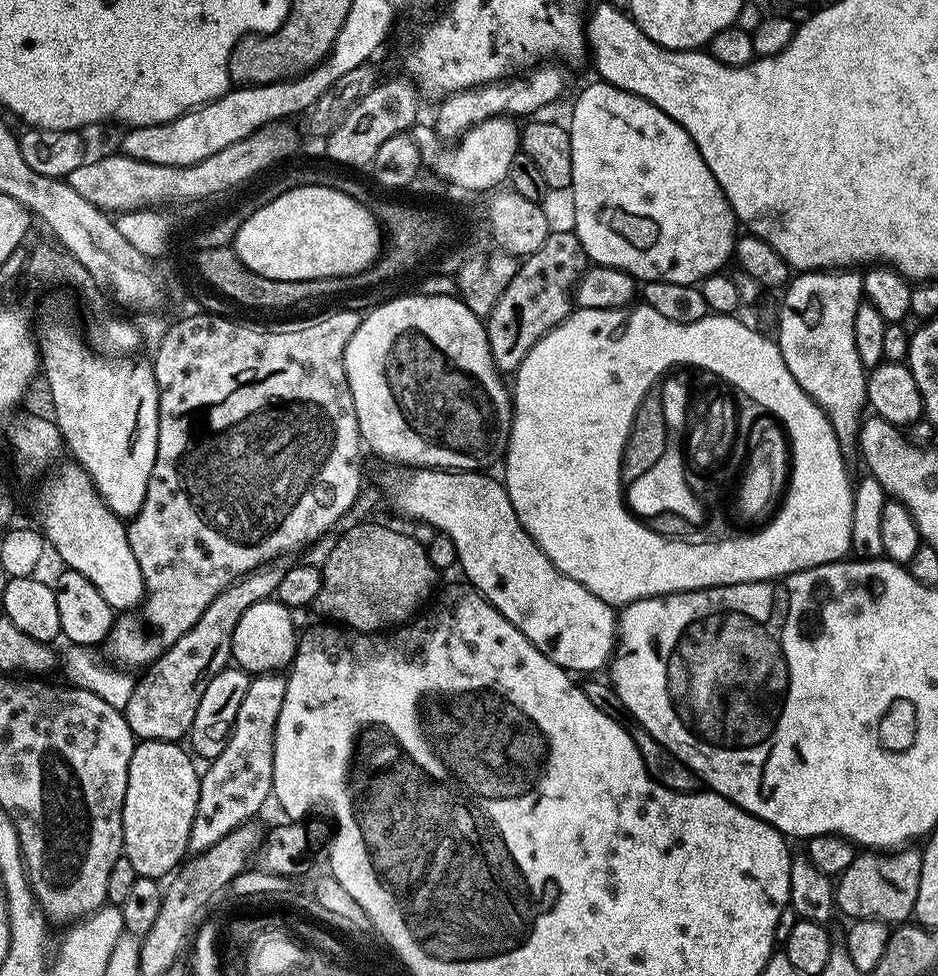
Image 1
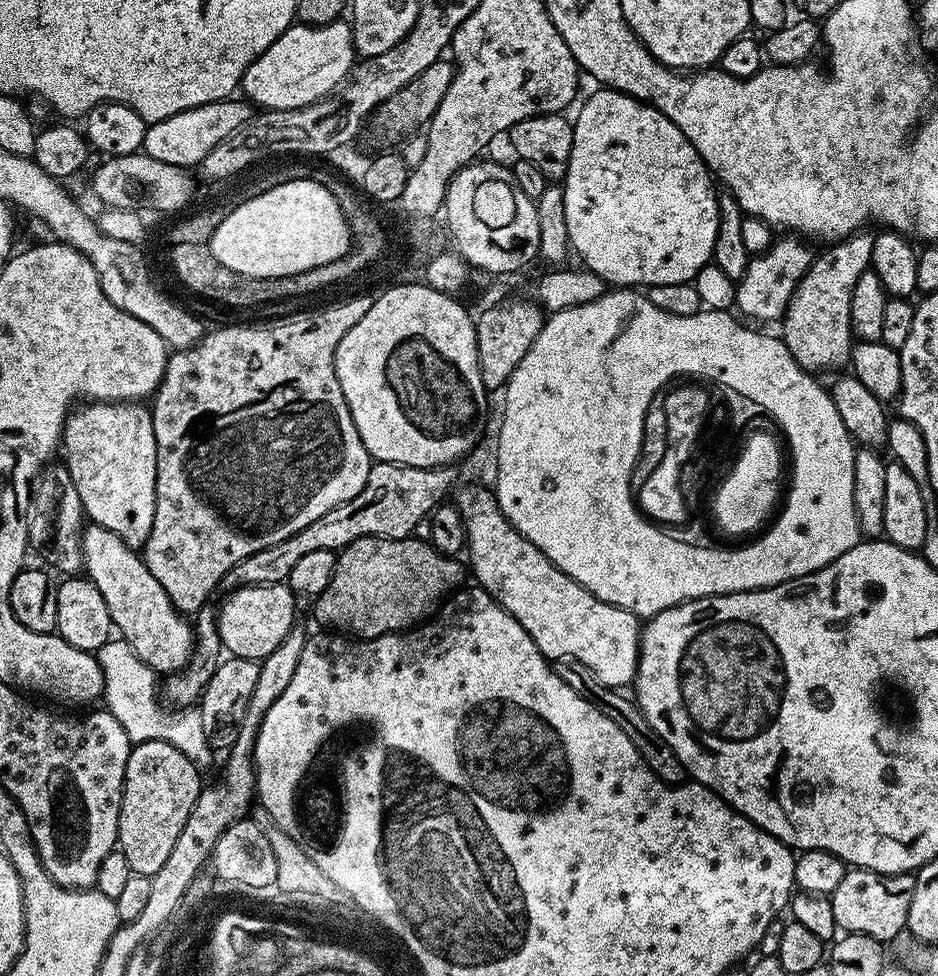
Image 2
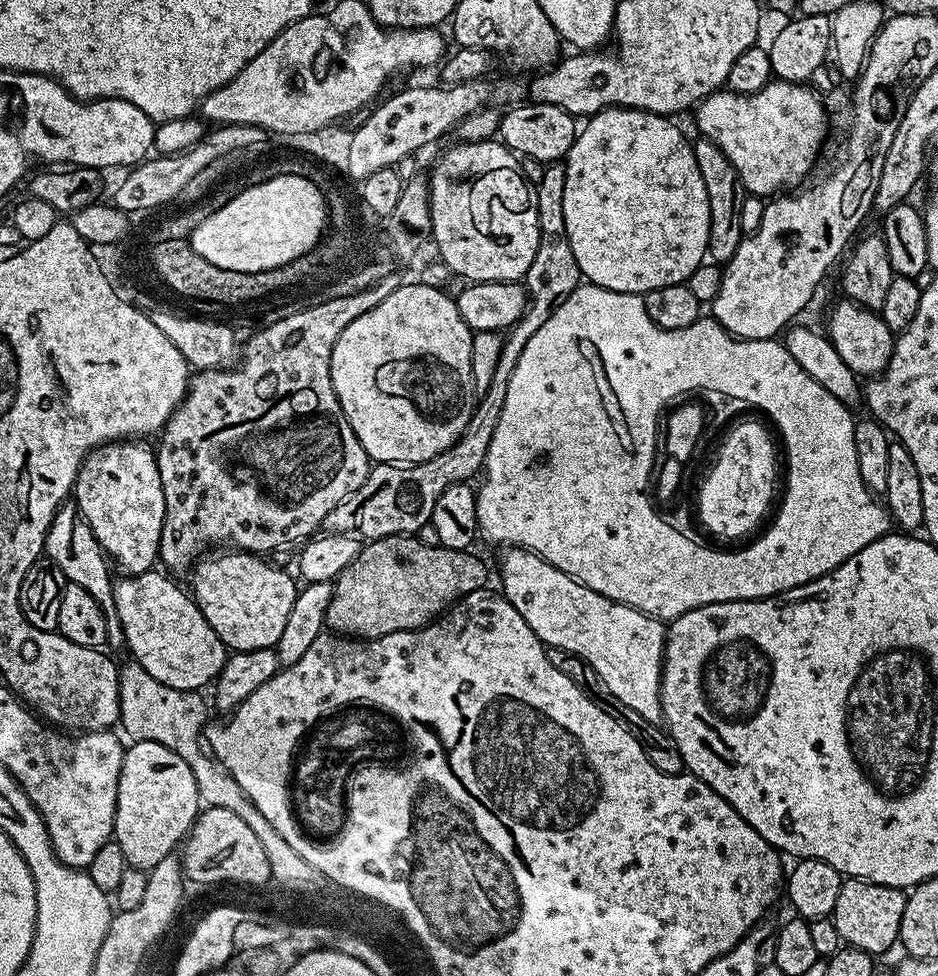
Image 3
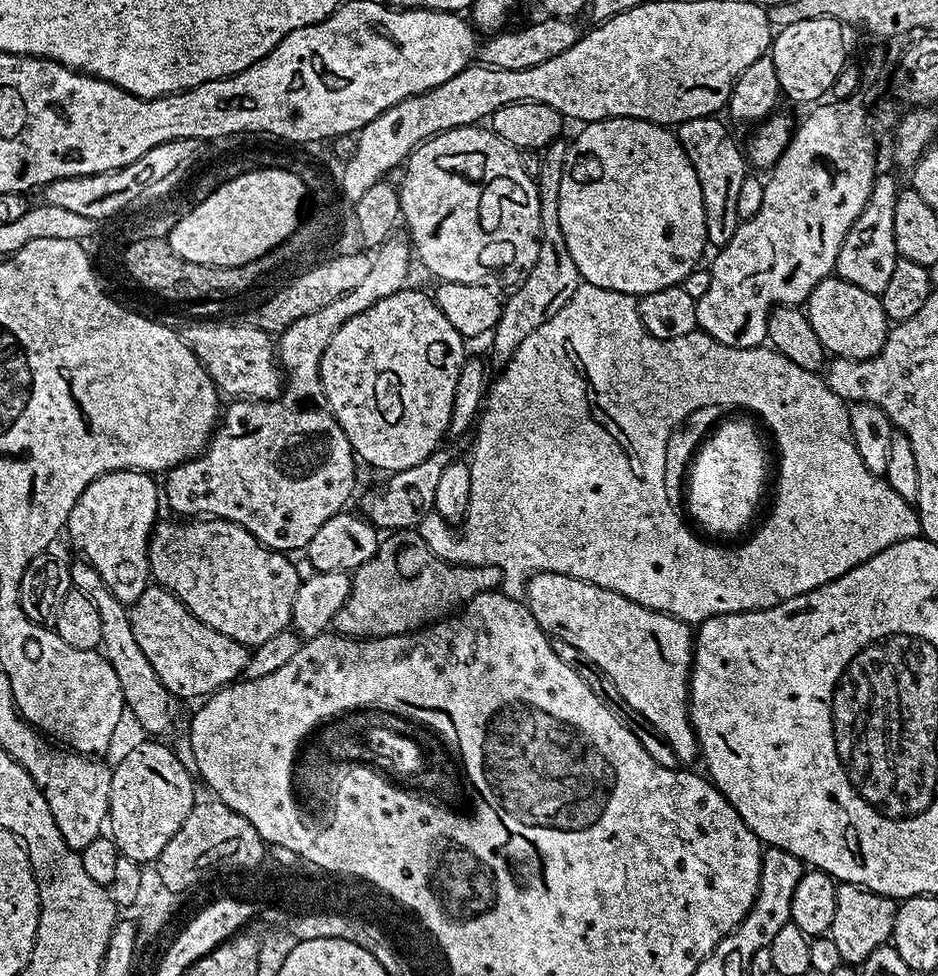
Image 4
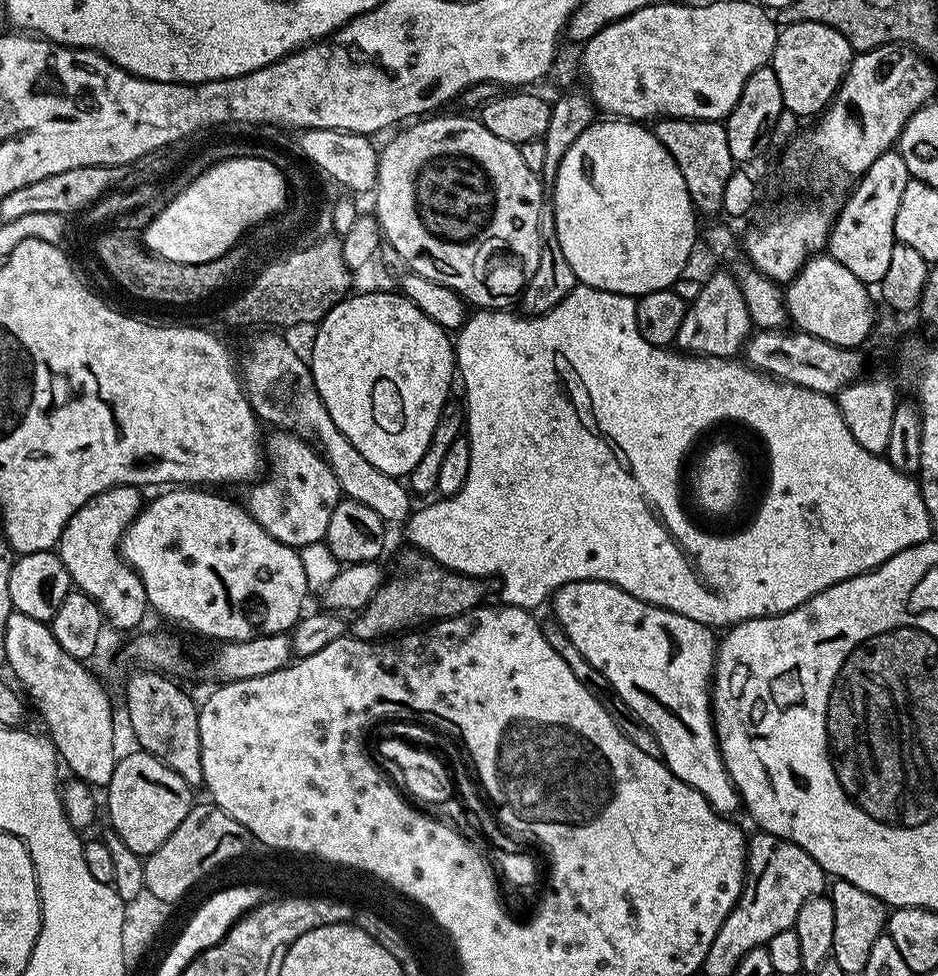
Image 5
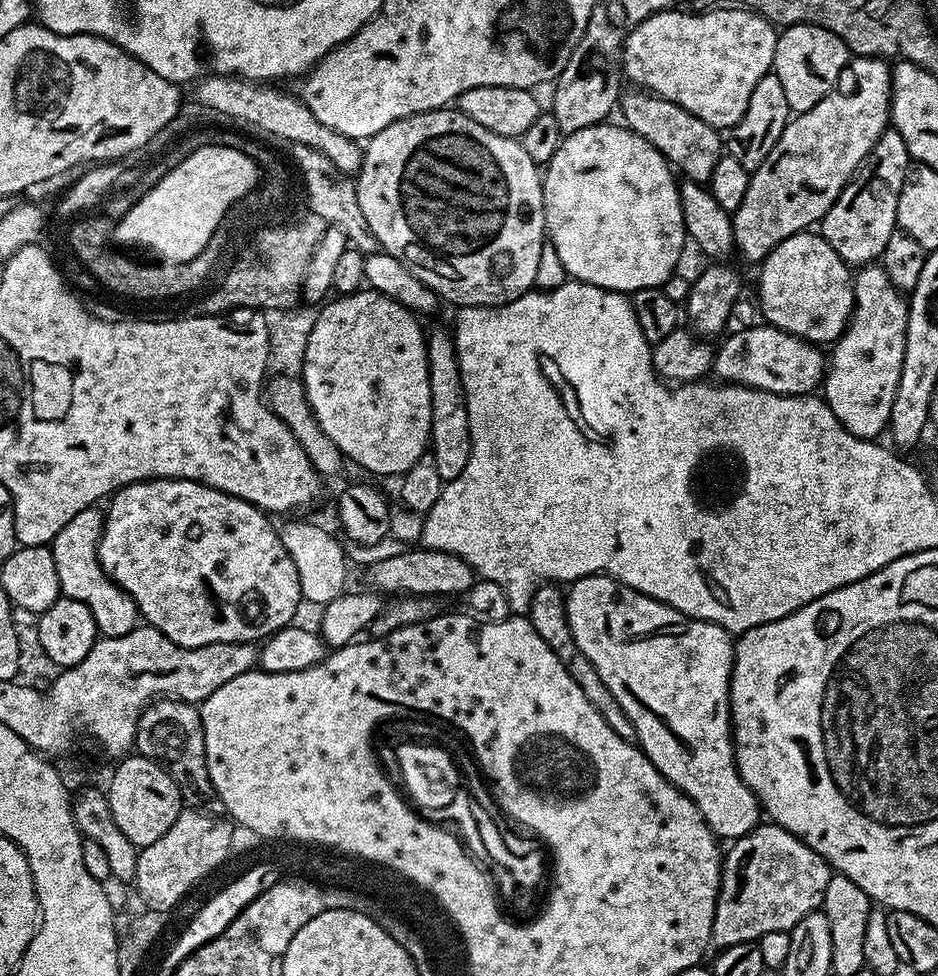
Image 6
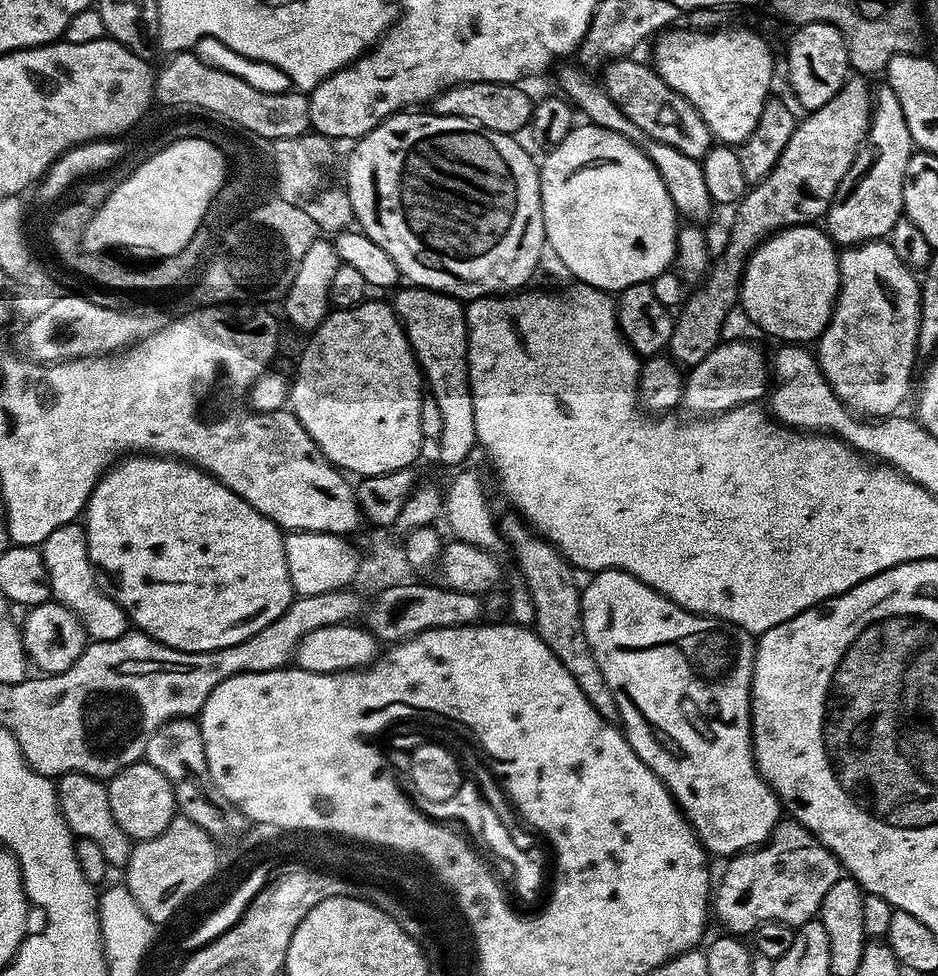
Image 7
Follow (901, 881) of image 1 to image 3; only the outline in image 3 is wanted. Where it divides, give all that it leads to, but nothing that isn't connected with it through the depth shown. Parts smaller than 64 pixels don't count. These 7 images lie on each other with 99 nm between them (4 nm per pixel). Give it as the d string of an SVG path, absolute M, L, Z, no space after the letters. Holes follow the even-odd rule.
M848 878L841 883L838 902L830 918L847 947L877 954L876 952L884 952L891 944L895 945L899 941L902 914L906 910L907 901L905 889Z

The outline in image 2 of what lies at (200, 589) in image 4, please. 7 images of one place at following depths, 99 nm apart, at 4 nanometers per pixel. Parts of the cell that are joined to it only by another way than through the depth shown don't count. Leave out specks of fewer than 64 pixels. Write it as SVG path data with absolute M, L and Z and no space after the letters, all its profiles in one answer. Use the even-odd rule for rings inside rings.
M287 583L283 584L250 584L237 587L224 600L224 605L219 605L216 625L220 630L220 643L225 653L237 656L238 658L250 658L257 662L266 659L274 650L278 650L278 645L282 643L282 638L294 627L292 620L296 616L297 597L294 595Z

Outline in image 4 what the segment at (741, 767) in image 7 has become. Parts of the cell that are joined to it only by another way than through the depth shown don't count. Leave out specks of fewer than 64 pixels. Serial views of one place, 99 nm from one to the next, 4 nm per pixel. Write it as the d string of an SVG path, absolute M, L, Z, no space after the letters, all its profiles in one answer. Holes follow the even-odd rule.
M536 572L526 585L526 603L549 637L570 642L614 682L634 710L654 722L674 746L677 761L697 759L698 745L690 715L690 677L694 632L684 621L644 608L638 602L566 574Z

